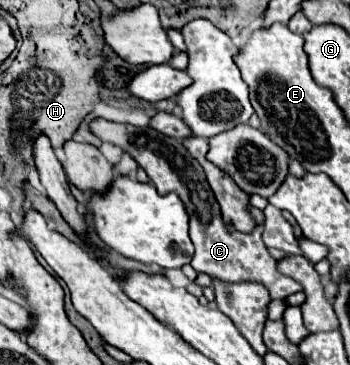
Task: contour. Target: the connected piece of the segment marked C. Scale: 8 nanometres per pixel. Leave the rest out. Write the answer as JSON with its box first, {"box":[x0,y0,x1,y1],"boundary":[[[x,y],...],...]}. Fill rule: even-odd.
{"box":[89,118,301,300],"boundary":[[[93,118],[89,128],[101,142],[115,144],[123,152],[133,156],[137,164],[147,172],[157,192],[179,194],[179,198],[185,204],[185,210],[189,212],[189,236],[195,244],[191,266],[197,272],[205,272],[221,282],[259,282],[269,290],[271,298],[281,298],[281,300],[301,290],[301,284],[277,272],[275,258],[269,256],[267,246],[261,240],[261,232],[263,232],[261,226],[257,226],[251,234],[241,234],[231,224],[223,222],[221,208],[217,206],[213,190],[205,180],[203,168],[197,164],[197,160],[193,160],[193,156],[189,156],[181,140],[169,138],[153,128],[139,128],[133,124],[111,122],[105,118]],[[157,140],[159,140],[159,146],[157,146]]]}

